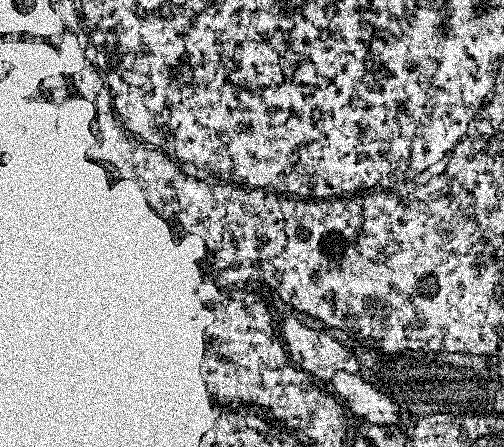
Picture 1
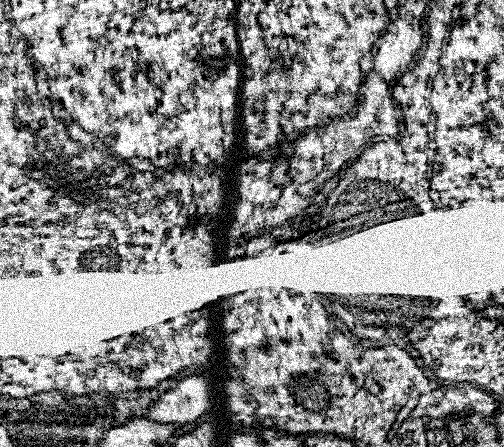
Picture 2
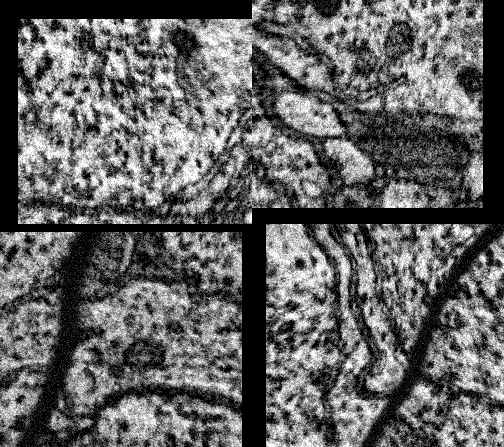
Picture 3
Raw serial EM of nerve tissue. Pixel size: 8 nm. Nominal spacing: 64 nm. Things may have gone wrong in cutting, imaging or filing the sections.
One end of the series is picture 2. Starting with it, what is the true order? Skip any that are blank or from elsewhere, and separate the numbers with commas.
2, 3, 1

